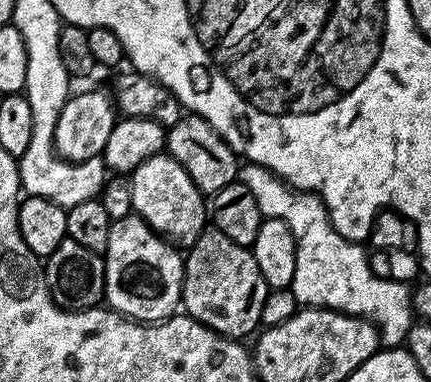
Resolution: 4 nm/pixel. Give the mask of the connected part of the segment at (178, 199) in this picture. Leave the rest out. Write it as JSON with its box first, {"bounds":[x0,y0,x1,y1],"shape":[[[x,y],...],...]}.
{"bounds":[128,155,207,247],"shape":[[[158,155],[147,159],[133,170],[128,181],[132,212],[142,217],[154,233],[181,247],[191,246],[199,239],[207,227],[207,201],[174,157]]]}

